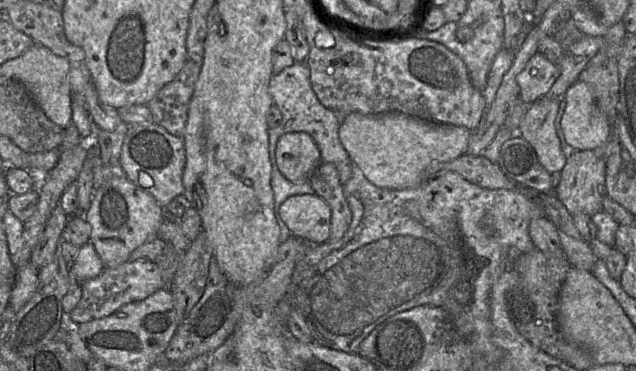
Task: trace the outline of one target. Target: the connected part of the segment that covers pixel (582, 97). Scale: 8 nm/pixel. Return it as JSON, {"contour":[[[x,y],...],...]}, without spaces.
{"contour":[[[576,81],[564,95],[566,109],[561,128],[566,142],[576,151],[602,147],[610,136],[610,123],[597,105],[591,87]]]}

